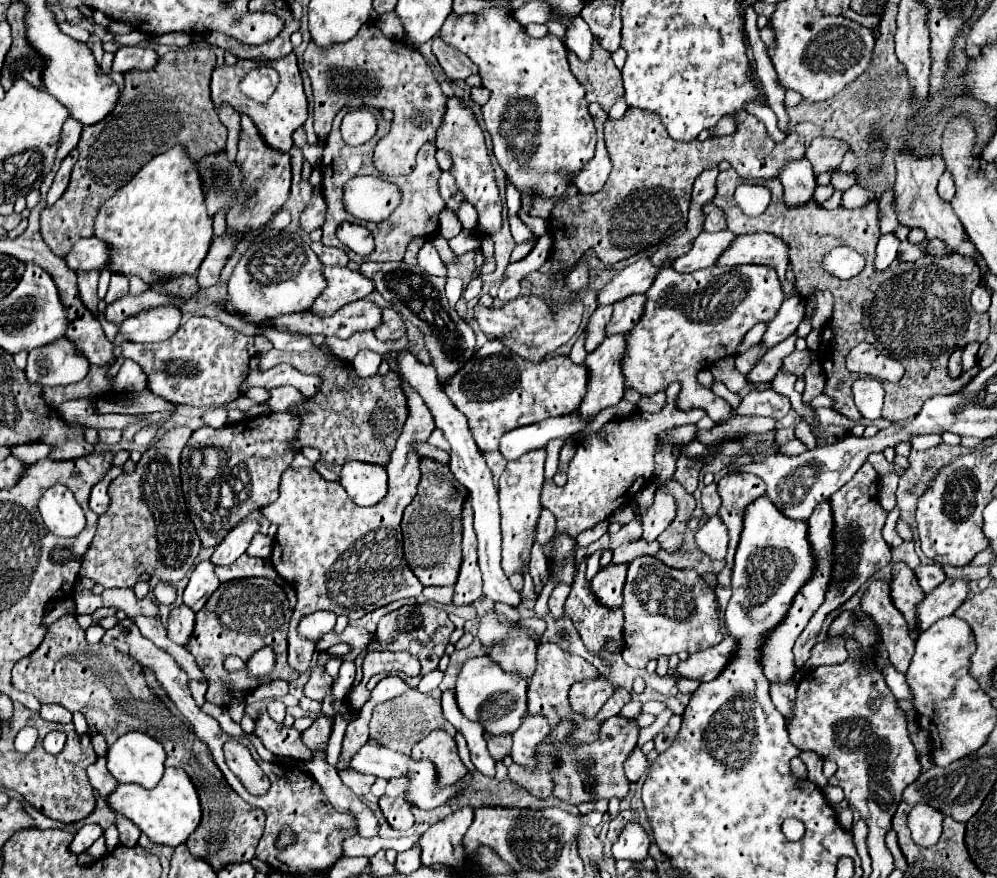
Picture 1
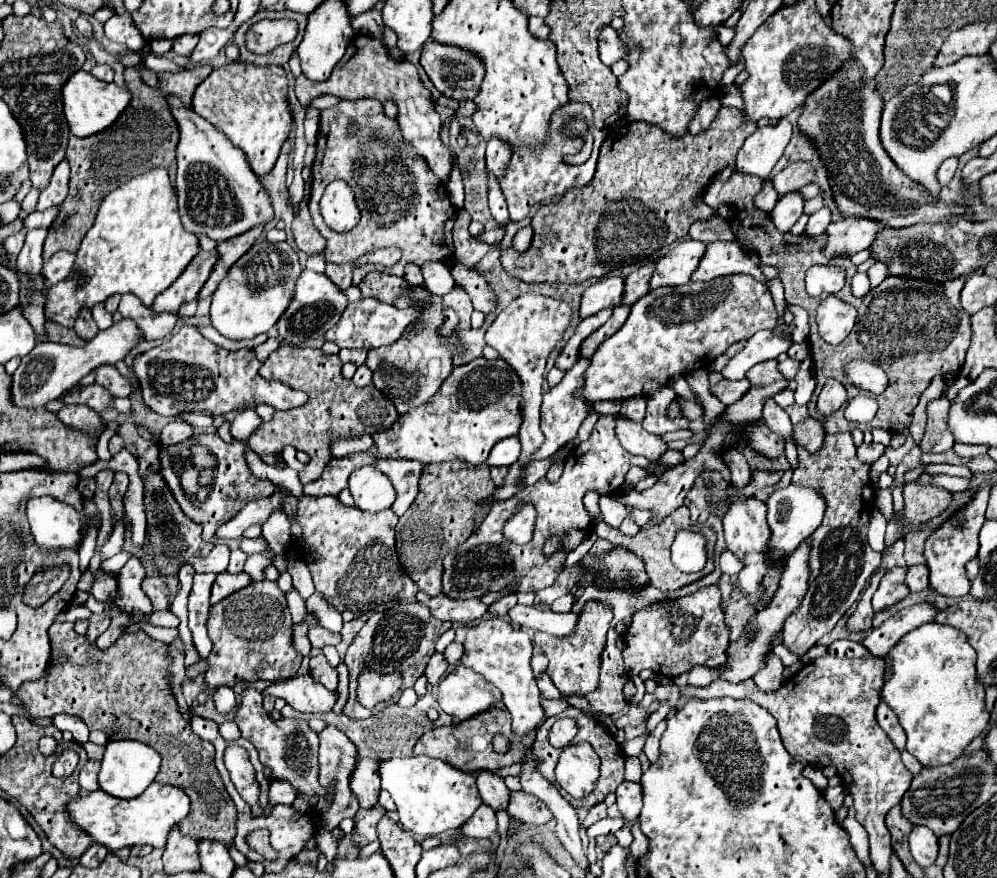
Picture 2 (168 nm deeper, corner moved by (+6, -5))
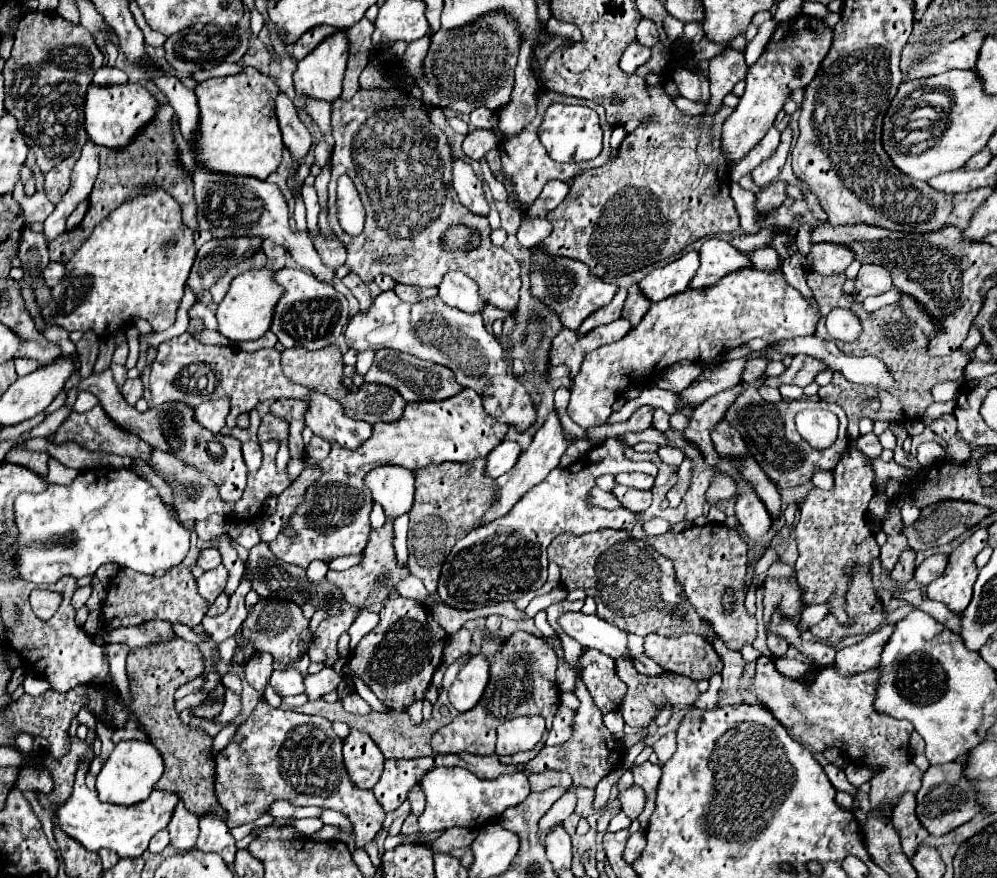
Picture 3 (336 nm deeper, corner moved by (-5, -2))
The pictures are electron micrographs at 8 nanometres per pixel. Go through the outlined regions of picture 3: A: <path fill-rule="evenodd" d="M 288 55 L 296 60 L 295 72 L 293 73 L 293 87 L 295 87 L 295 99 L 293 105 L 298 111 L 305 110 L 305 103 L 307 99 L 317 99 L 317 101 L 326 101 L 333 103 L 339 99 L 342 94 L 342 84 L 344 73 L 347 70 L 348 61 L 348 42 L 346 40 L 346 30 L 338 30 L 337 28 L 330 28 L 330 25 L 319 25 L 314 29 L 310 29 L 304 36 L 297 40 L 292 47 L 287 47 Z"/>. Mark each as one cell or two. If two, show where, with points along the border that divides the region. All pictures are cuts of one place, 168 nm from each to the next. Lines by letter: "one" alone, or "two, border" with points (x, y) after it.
A: two, border (338, 30), (321, 41), (303, 58), (296, 61)

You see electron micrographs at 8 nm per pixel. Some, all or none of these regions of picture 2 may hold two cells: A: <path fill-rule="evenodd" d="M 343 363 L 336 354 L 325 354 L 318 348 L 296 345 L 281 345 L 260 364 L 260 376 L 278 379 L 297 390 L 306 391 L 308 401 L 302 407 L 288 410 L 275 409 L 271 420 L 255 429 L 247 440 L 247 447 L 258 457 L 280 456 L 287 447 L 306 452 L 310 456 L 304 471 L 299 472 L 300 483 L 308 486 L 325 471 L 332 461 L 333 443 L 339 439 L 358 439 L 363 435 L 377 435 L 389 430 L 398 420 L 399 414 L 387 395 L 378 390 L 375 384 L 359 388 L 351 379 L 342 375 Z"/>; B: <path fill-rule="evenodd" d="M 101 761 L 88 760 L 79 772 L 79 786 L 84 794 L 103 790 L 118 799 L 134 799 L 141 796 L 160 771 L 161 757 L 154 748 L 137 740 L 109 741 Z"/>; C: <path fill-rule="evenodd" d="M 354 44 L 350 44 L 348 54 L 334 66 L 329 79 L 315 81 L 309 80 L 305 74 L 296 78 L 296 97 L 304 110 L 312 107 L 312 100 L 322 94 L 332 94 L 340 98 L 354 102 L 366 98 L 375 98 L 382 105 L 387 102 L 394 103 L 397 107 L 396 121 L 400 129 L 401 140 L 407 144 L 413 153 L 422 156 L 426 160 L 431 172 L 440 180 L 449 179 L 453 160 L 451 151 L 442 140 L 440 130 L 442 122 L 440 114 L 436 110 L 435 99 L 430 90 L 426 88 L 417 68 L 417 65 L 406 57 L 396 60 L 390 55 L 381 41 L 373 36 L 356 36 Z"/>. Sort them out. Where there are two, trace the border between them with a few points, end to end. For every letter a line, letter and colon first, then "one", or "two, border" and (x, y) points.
A: one
B: two, border (101, 761), (97, 774), (99, 789)
C: one

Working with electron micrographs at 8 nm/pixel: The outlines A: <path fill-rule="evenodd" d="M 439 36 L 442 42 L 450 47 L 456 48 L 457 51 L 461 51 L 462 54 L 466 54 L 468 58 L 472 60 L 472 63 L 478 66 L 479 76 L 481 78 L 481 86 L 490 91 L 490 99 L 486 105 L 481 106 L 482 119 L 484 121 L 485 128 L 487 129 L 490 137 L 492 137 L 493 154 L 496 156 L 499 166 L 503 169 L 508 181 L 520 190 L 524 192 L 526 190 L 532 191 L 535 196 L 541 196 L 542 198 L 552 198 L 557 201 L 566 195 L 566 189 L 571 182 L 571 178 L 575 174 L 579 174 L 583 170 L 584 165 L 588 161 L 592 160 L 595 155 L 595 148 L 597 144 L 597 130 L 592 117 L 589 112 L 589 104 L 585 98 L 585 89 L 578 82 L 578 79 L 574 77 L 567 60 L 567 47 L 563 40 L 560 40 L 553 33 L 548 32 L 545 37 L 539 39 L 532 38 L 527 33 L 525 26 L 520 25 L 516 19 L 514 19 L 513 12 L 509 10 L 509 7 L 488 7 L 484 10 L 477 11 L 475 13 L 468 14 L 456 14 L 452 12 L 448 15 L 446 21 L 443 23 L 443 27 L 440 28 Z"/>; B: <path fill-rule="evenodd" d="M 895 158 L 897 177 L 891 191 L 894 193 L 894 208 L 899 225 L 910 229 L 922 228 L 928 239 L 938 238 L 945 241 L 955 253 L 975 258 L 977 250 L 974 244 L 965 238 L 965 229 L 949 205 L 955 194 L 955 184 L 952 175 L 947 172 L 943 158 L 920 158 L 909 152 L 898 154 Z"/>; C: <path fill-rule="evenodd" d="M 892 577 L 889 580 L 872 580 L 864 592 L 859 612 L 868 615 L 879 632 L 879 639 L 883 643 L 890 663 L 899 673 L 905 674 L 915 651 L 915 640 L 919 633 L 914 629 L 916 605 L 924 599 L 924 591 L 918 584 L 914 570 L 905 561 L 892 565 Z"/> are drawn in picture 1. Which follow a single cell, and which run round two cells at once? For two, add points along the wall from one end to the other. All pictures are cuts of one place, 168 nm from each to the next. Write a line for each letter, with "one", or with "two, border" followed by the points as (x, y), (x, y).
A: one
B: two, border (946, 171), (937, 180), (936, 192), (943, 200), (948, 202)
C: two, border (889, 580), (888, 592), (891, 603), (903, 617), (909, 629), (908, 633), (914, 640)

